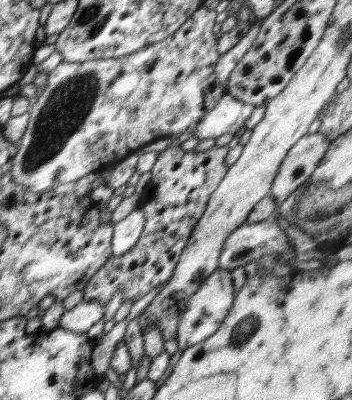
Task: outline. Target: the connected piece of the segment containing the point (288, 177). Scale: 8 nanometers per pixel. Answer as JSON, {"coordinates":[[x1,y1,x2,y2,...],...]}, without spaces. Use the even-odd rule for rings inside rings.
{"coordinates":[[322,133,306,134,287,152,278,167,270,194,279,205,298,187,309,183,310,175,316,170,326,154,330,139]]}

